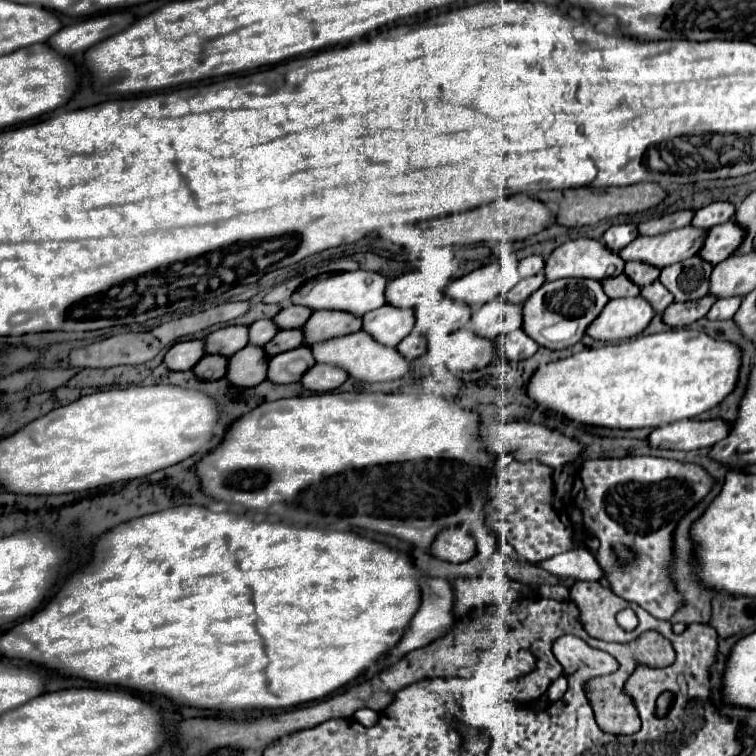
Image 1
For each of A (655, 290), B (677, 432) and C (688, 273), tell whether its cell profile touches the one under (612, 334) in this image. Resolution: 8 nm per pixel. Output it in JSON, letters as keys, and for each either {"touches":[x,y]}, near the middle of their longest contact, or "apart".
{"A":{"touches":[649,302]},"B":"apart","C":"apart"}

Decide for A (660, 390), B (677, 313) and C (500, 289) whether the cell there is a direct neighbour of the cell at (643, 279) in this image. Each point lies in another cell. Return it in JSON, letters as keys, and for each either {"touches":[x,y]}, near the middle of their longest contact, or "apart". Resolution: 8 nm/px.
{"A":"apart","B":"apart","C":"apart"}

